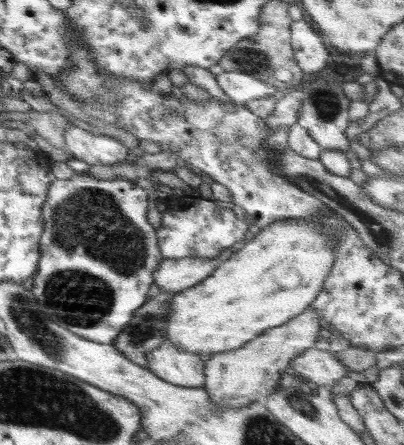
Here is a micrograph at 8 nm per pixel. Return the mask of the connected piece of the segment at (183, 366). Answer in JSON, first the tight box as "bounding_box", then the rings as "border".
{"bounding_box":[145,343,205,387],"border":[[[165,343],[145,353],[145,358],[147,369],[163,381],[179,387],[202,387],[205,383],[205,362],[195,353]]]}

